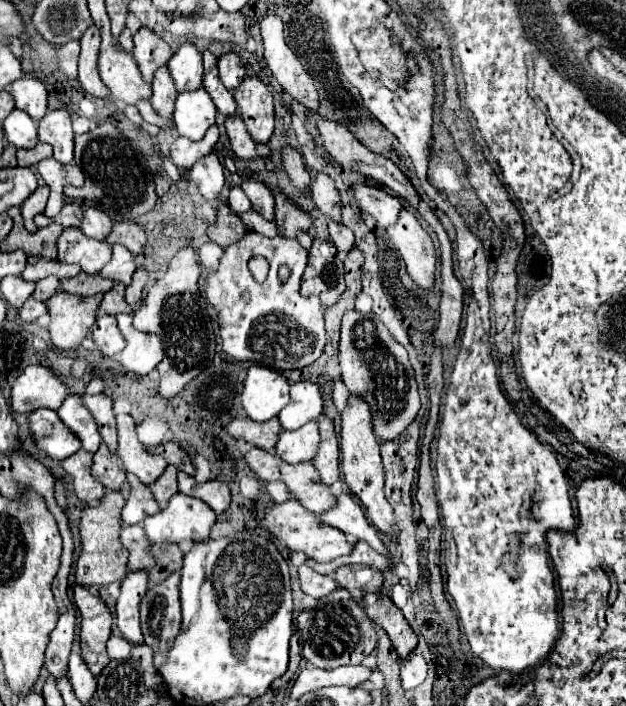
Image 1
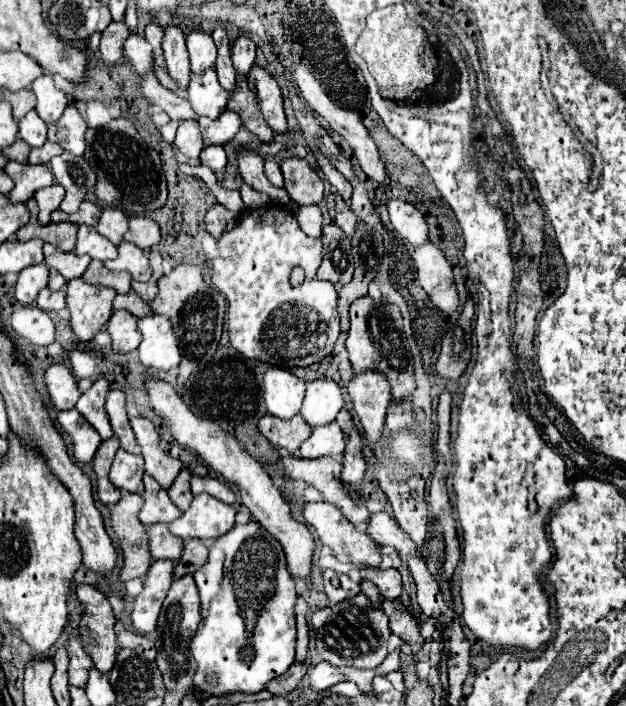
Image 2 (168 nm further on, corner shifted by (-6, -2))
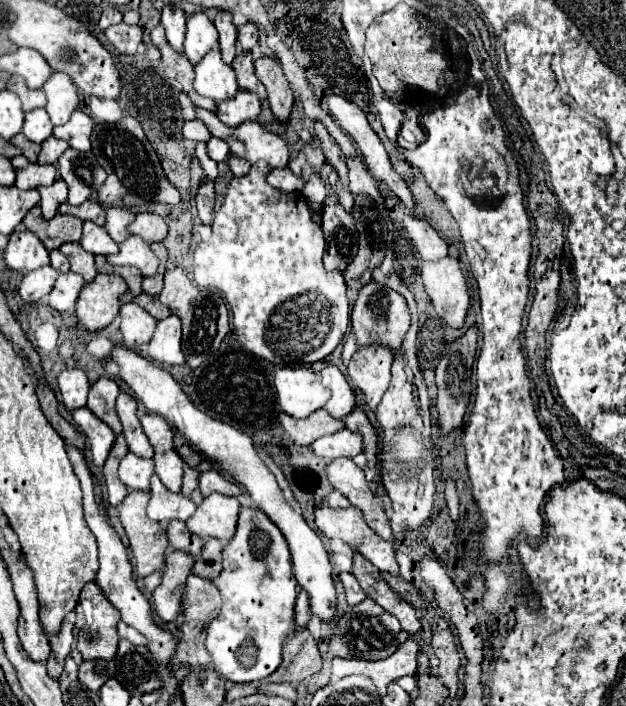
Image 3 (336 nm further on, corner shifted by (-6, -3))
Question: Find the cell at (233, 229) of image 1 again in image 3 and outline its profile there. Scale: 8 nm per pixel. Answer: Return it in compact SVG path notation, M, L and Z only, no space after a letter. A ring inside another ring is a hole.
M202 180L198 192L196 192L196 208L198 216L204 224L212 222L212 208L214 208L214 182L212 180Z

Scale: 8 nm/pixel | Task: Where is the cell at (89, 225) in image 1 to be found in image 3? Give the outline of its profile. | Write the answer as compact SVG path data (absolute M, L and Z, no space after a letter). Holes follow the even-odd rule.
M108 208L108 216L106 216L106 224L104 228L108 230L108 234L112 236L114 242L124 242L130 232L128 232L128 224L134 220L134 214L124 210L124 208Z

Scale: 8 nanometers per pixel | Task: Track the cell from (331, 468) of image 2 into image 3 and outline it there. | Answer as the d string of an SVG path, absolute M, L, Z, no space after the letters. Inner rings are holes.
M336 458L326 466L326 472L332 486L364 512L366 524L384 540L394 540L384 508L378 502L372 486L366 482L364 470L360 470L350 458Z

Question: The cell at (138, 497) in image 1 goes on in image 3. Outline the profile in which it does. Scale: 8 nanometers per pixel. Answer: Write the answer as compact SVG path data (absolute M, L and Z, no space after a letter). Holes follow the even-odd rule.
M152 476L152 498L148 504L148 516L158 522L188 520L196 512L192 498L182 494L172 494L158 476Z

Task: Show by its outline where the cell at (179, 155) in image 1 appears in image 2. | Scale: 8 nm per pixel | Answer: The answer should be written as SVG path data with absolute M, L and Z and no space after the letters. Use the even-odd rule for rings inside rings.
M224 111L220 119L198 119L198 127L204 139L204 147L226 145L240 129L240 117L234 111Z

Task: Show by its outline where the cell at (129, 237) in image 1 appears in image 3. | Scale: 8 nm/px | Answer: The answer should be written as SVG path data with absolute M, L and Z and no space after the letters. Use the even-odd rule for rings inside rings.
M140 212L136 216L136 220L128 226L128 230L132 234L142 236L148 244L152 242L162 242L168 234L168 224L162 216L154 214L154 212Z

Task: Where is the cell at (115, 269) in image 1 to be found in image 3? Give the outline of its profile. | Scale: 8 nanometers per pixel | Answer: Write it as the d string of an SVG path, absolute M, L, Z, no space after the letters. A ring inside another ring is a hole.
M130 236L120 244L120 252L108 256L110 264L126 264L136 266L144 272L144 276L152 276L158 270L158 258L150 250L150 246L140 236Z

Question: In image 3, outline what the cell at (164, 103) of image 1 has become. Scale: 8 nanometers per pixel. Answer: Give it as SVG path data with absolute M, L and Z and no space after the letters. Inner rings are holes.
M166 4L162 8L162 26L166 28L166 38L170 46L182 52L182 42L186 34L186 12L176 4Z

